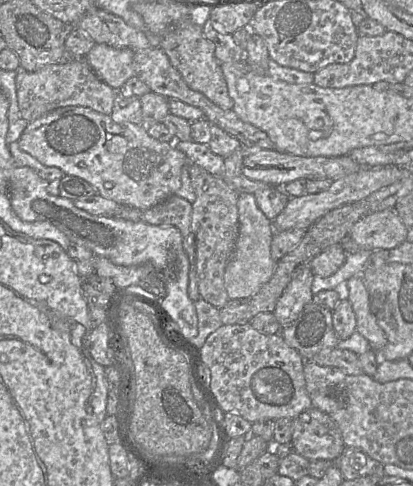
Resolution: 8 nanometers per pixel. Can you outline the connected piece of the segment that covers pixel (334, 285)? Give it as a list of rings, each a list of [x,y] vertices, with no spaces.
[[[361,250],[357,253],[347,253],[344,264],[329,277],[315,276],[312,282],[312,293],[315,295],[323,290],[339,291],[345,283],[354,276],[361,276],[368,265],[372,251]]]

